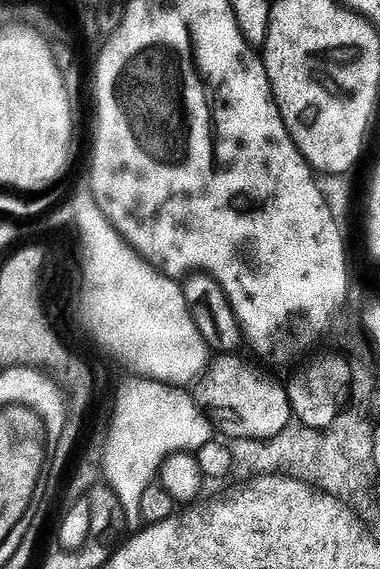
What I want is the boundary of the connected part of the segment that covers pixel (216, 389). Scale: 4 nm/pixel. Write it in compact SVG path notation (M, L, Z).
M229 357L220 359L223 360L216 360L196 386L195 398L199 407L207 411L213 409L234 413L241 420L242 432L248 438L257 440L273 439L292 424L290 399L282 382L257 369L252 370L243 361L231 361Z

